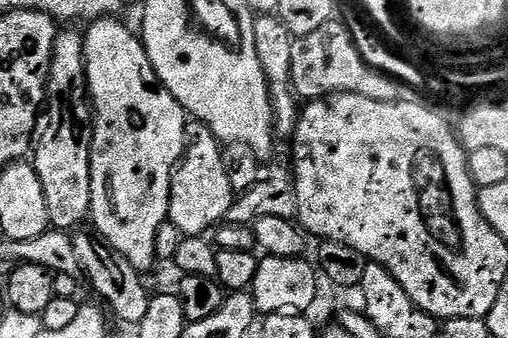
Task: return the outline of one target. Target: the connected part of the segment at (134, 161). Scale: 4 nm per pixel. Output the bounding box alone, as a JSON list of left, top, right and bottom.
[84,16,188,271]

